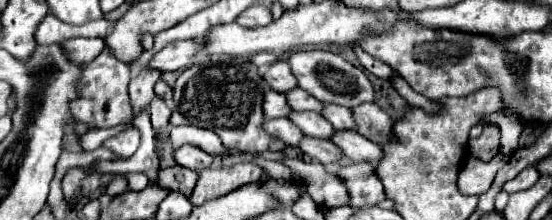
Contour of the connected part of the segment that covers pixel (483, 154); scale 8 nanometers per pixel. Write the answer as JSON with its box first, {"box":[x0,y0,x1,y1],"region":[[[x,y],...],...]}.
{"box":[469,127,499,161],"region":[[[485,127],[481,137],[469,143],[469,151],[473,157],[481,161],[491,161],[499,153],[499,131],[497,127]]]}

